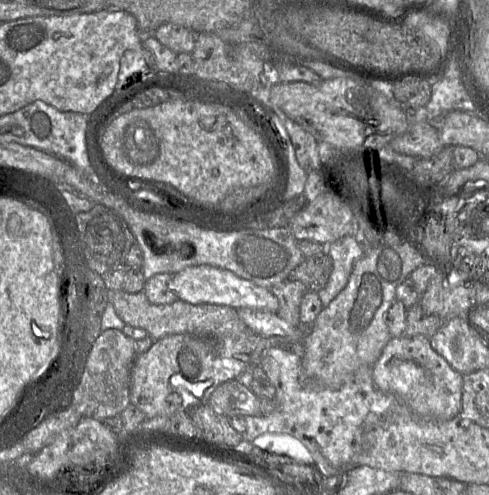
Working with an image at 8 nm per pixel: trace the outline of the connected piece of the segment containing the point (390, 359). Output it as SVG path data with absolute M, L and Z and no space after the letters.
M424 335L391 337L373 365L373 380L378 389L397 395L420 417L448 420L460 413L463 375L432 348Z

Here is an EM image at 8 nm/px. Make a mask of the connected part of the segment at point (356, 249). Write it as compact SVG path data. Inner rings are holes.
M353 235L345 236L326 246L333 269L324 288L318 291L323 308L346 286L355 262L364 254L364 248Z

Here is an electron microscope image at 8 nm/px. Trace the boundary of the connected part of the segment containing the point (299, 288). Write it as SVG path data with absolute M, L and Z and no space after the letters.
M286 279L270 290L279 301L278 315L293 326L300 326L300 305L307 292L305 285L300 281Z

